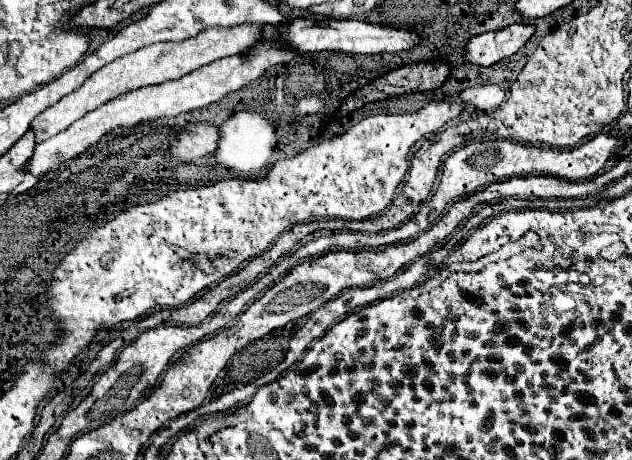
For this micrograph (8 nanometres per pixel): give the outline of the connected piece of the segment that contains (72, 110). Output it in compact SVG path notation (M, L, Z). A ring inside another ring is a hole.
M239 24L233 28L207 28L201 34L187 38L183 42L157 42L157 44L141 48L133 54L117 58L115 62L97 70L81 88L63 96L57 104L43 110L31 122L31 128L35 130L37 142L43 142L43 140L55 136L57 132L71 126L75 120L85 116L87 112L99 108L101 104L105 104L105 102L109 102L125 92L131 92L131 90L137 90L137 88L143 88L149 84L159 84L165 80L175 80L175 78L181 78L181 76L185 76L185 74L189 74L205 64L211 64L223 56L239 54L243 48L249 48L259 40L261 30L263 30L261 24Z

